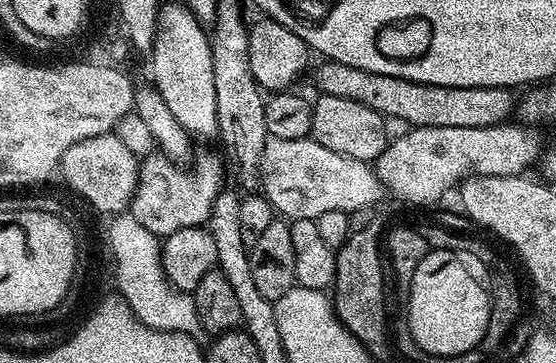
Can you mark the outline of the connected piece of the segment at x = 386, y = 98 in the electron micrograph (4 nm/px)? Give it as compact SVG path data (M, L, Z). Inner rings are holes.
M330 61L320 62L315 83L324 95L345 97L369 105L384 120L400 119L411 127L492 127L508 122L517 111L517 95L509 87L446 87L389 77L389 73L369 73ZM516 95L516 99L515 99Z

